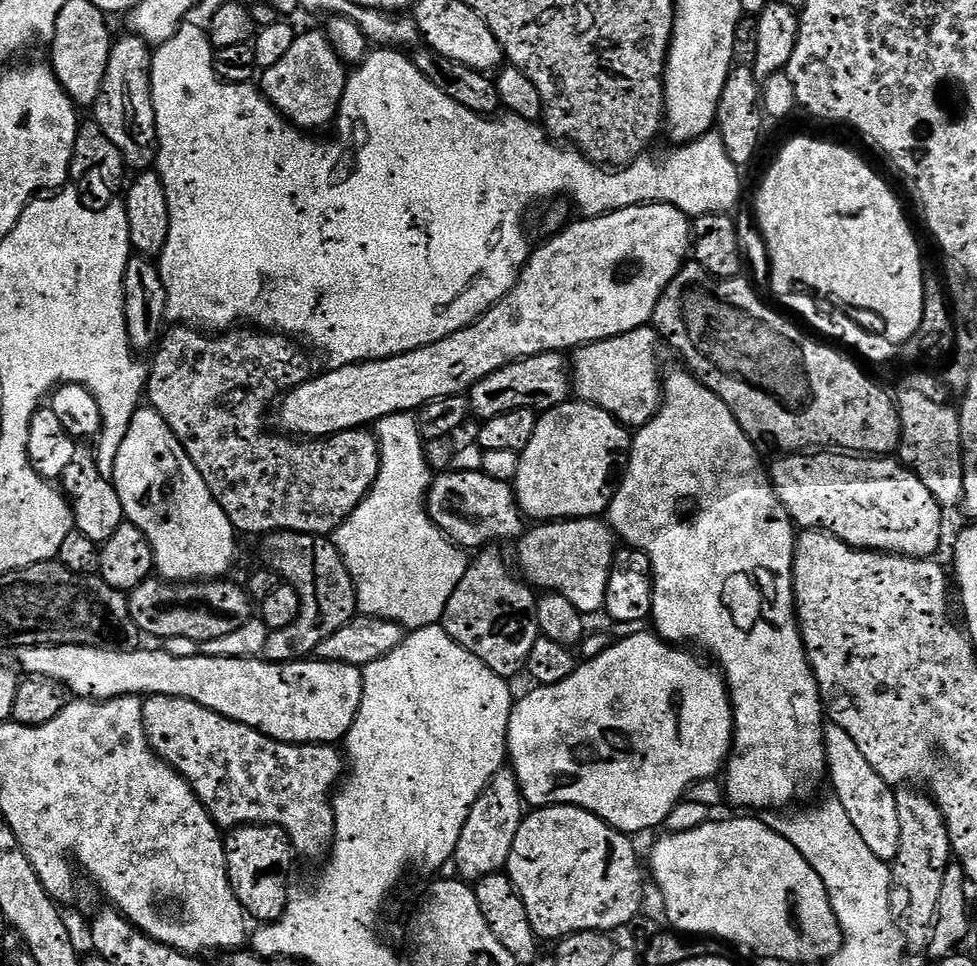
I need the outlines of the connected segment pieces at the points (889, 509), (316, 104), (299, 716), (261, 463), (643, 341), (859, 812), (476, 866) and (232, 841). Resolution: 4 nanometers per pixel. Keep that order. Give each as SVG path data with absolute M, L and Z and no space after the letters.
M820 450L815 454L784 454L770 464L770 475L772 489L778 494L797 529L829 532L851 548L863 548L869 552L890 552L893 556L909 556L915 560L927 560L937 555L942 515L940 503L899 459L841 454L836 450Z
M304 32L293 39L286 50L286 58L274 66L263 69L262 95L268 103L288 121L301 129L329 127L335 121L338 105L346 83L346 68L338 62L335 50L329 45L327 35L320 32Z
M39 644L15 649L19 671L28 676L41 676L67 688L73 697L82 700L113 700L119 696L173 696L198 702L206 710L217 712L239 724L258 730L263 736L281 744L335 745L347 736L362 702L363 678L361 669L349 664L335 664L309 658L293 664L271 664L263 658L218 658L201 656L174 658L174 654L141 646L135 652L115 652L105 648L81 648L78 644Z
M176 328L167 333L161 339L158 347L155 349L154 355L151 357L152 364L150 363L150 371L148 373L148 382L146 385L146 400L147 403L154 410L158 410L158 414L162 414L162 418L166 420L166 426L170 426L170 430L174 430L174 434L182 442L182 446L186 450L186 453L190 456L190 461L194 462L194 466L198 468L198 473L202 476L202 481L205 482L206 486L209 487L210 494L213 498L217 500L218 506L225 511L226 517L229 518L230 522L233 524L235 531L237 533L243 534L243 532L260 532L259 534L271 534L274 532L310 532L313 536L328 536L329 534L335 533L338 526L342 526L350 518L350 514L356 507L368 497L368 493L371 492L374 482L378 478L380 473L380 442L375 435L371 436L371 431L368 430L357 430L354 432L340 432L337 436L326 436L323 438L289 438L287 435L279 434L280 436L271 436L270 433L264 429L264 415L268 412L268 407L275 405L277 401L283 397L285 392L291 392L293 388L296 388L299 384L304 384L313 375L314 369L308 365L308 356L299 348L297 341L295 339L289 338L283 334L269 334L264 330L244 330L248 332L236 332L240 330L232 330L227 334L207 334L208 336L203 336L200 332L195 332L192 328Z
M635 328L614 338L582 344L570 356L572 392L577 401L593 404L632 430L645 428L662 403L660 348L655 328Z
M828 722L824 726L824 750L826 752L827 779L832 779L831 790L837 800L842 802L850 822L854 822L854 830L862 834L862 842L870 846L870 851L879 860L890 862L896 856L896 847L900 831L898 830L898 814L896 813L896 792L893 785L886 783L866 762L862 750L842 726Z
M508 770L496 772L486 790L478 794L478 802L474 802L466 826L462 826L462 838L458 838L455 854L459 879L475 882L495 872L504 872L510 858L510 846L514 846L514 834L518 834L525 815L526 805L516 777Z
M253 824L233 828L223 837L228 881L232 893L244 907L245 913L256 922L271 922L282 918L288 905L290 887L288 875L292 872L294 849L283 830L273 824Z

